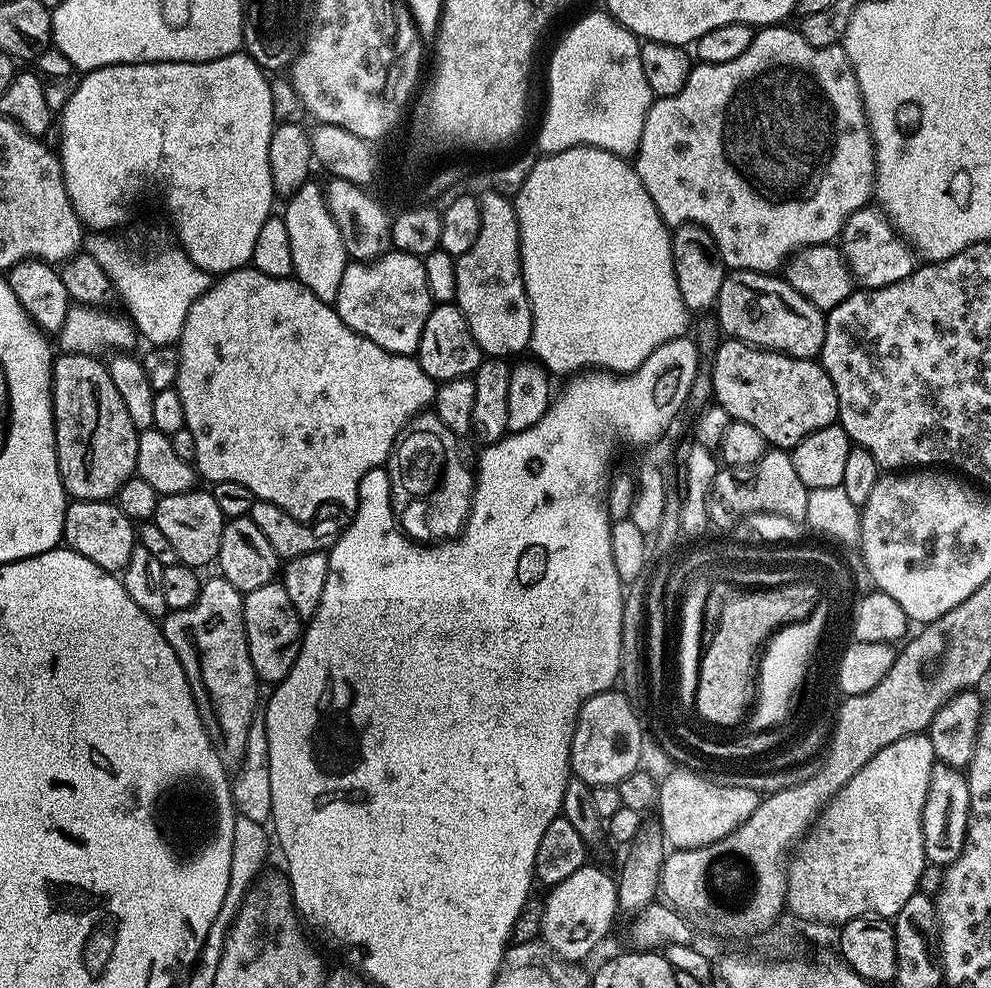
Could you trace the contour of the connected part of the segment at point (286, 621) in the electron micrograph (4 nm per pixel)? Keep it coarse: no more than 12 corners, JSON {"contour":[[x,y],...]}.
{"contour":[[283,582],[243,593],[250,662],[286,678],[305,621]]}

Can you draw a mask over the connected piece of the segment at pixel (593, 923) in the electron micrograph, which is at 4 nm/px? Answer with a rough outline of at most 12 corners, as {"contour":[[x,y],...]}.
{"contour":[[585,866],[551,885],[540,928],[583,961],[618,916],[616,880]]}

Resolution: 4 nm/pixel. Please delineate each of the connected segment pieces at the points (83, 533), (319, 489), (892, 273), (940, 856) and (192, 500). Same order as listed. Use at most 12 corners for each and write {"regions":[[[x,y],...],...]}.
{"regions":[[[72,500],[63,543],[120,574],[138,547],[112,500]],[[245,266],[174,385],[208,482],[312,522],[431,409],[415,355]],[[876,206],[844,223],[838,244],[864,288],[915,272],[917,253]],[[937,762],[922,810],[924,859],[947,866],[968,840],[967,775]],[[211,491],[160,496],[154,522],[177,561],[216,560],[226,518]]]}

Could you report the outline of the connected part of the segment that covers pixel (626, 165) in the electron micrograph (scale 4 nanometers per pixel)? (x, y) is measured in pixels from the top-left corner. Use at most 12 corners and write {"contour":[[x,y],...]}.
{"contour":[[571,148],[514,198],[549,373],[688,336],[672,232],[625,157]]}

